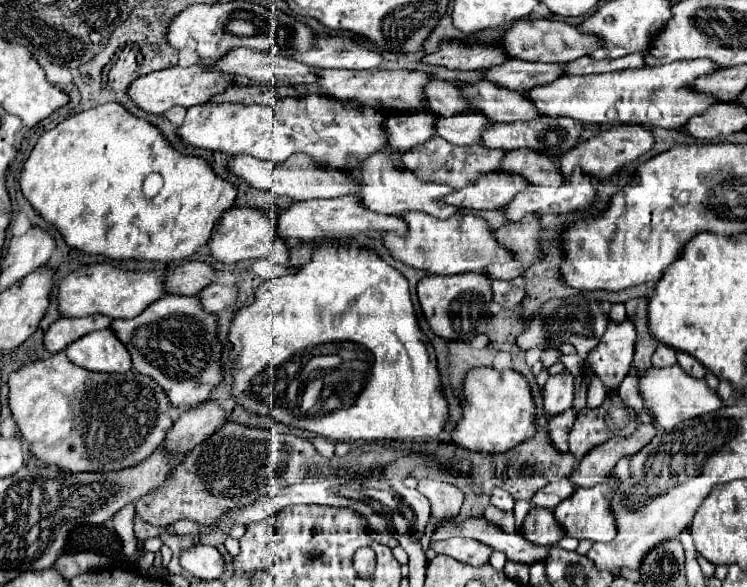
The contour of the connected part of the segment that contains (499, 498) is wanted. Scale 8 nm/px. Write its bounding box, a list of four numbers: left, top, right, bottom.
[491,488,515,510]

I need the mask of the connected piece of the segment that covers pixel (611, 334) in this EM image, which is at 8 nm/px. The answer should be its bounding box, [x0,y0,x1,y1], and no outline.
[585,320,635,392]

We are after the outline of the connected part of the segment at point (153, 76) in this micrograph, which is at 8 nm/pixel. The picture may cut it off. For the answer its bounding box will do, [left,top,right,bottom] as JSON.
[127,64,247,114]

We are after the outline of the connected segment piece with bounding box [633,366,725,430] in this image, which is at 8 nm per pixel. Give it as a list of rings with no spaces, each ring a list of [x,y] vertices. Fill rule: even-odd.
[[[651,366],[649,370],[637,370],[637,368],[633,368],[633,370],[639,378],[639,394],[643,398],[645,408],[653,414],[655,422],[665,430],[675,428],[677,422],[697,418],[697,416],[715,412],[715,408],[725,406],[721,402],[721,398],[713,390],[707,388],[705,380],[691,380],[691,376],[685,374],[681,370],[681,366],[669,366],[669,368]]]

